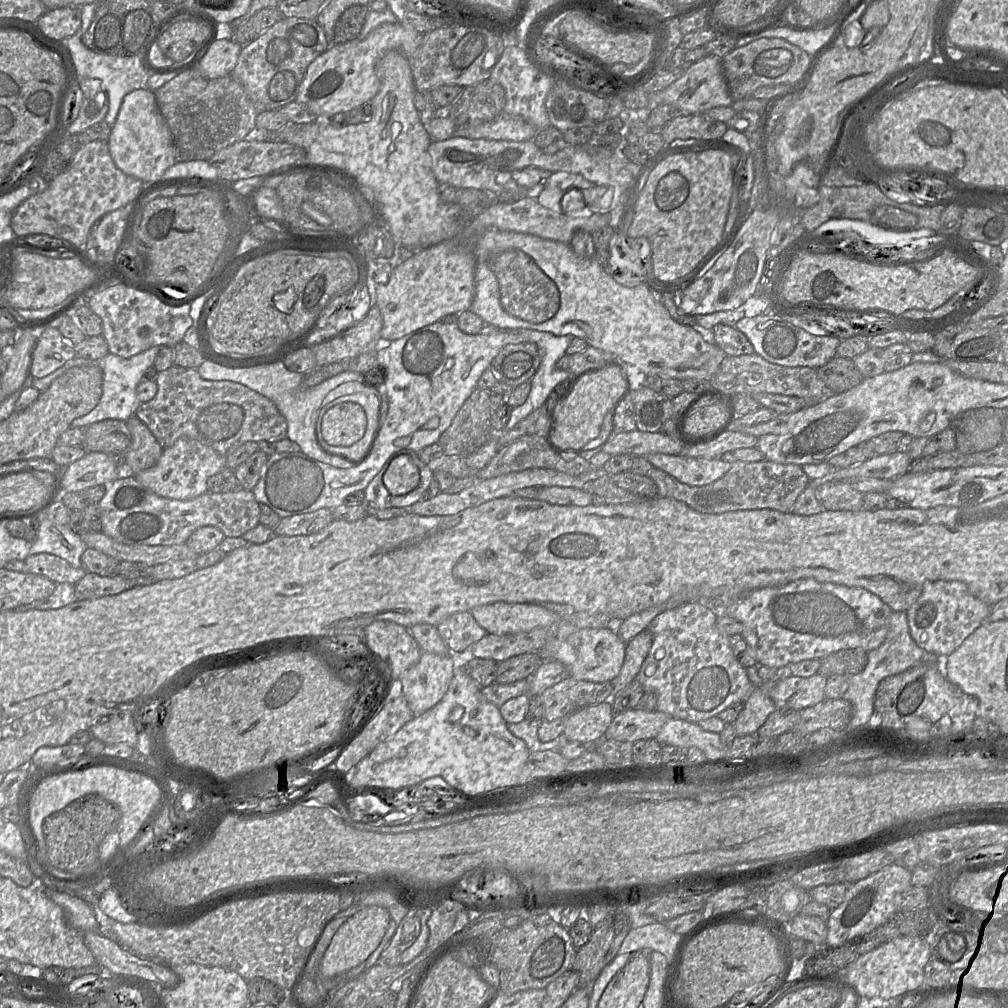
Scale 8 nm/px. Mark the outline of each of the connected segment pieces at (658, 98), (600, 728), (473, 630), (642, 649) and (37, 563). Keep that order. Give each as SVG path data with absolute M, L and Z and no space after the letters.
M706 55L687 68L683 75L665 89L649 94L650 110L659 105L671 105L681 115L702 114L707 110L721 106L731 106L733 98L723 73L722 58Z
M610 701L582 707L564 717L563 736L592 745L600 741L615 713Z
M470 612L454 613L436 627L453 654L462 654L468 647L488 634Z
M647 629L626 643L624 663L619 675L611 681L615 692L620 691L636 679L653 644L653 636Z
M52 554L29 555L24 562L26 572L43 576L55 584L75 585L87 573L84 568L76 569L64 559Z

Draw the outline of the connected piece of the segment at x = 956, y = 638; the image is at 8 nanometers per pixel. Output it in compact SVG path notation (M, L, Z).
M926 581L920 596L906 611L909 632L920 648L939 658L945 658L986 621L991 607L972 595L967 585L961 581Z

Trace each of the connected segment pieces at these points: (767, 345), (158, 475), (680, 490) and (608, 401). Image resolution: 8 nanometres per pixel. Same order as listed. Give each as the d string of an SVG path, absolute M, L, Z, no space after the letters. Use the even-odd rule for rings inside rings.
M780 312L764 313L740 319L735 327L741 331L754 347L755 353L770 363L786 367L810 367L817 369L836 356L841 339L834 336L815 336L791 323L789 317Z
M179 438L172 446L163 449L161 457L154 466L134 476L143 486L159 496L177 500L190 500L207 492L207 480L225 467L226 456L197 440Z
M767 459L758 462L733 462L724 476L704 486L690 486L656 468L652 468L648 472L648 477L657 486L657 496L676 499L704 514L721 514L730 511L765 508L792 512L792 507L798 496L810 483L810 479L801 466L780 464Z
M611 363L602 369L584 375L573 387L571 393L559 402L551 412L552 428L547 436L551 445L560 453L581 451L601 430L604 418L629 394L626 372L623 366Z

